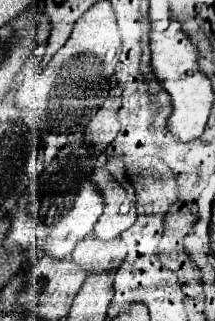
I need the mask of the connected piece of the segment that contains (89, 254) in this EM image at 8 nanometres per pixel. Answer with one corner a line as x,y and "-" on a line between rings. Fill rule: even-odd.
92,233
82,239
71,253
75,263
86,265
88,273
98,273
98,275
104,271
116,271
116,267
122,265
126,255
126,245
121,239
102,243
93,239
-
94,246
102,248
95,249

